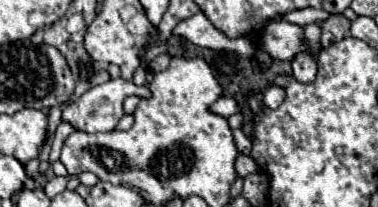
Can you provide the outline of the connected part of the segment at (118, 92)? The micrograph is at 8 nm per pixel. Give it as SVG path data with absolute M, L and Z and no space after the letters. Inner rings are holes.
M111 79L83 93L79 101L65 105L63 121L87 133L113 131L123 117L123 99L127 95L151 97L151 91L147 85L137 87L125 79Z

